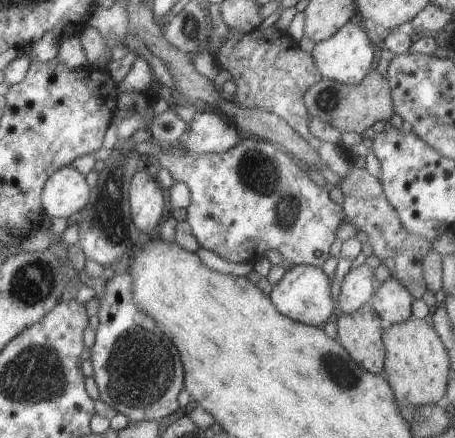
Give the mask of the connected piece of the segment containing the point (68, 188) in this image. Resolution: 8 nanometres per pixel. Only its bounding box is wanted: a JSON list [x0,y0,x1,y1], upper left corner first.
[44,166,89,218]

